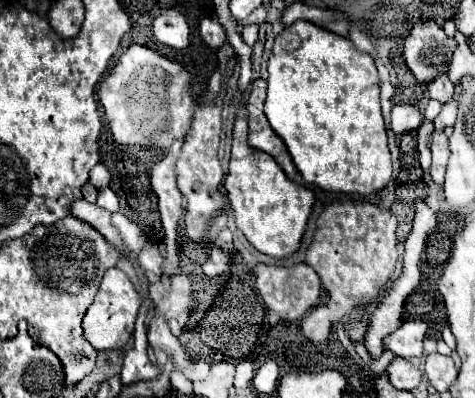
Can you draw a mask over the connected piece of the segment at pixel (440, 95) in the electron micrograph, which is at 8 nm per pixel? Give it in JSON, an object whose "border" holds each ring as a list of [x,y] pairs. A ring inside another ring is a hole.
{"border":[[[439,74],[431,84],[429,84],[429,98],[435,98],[439,102],[447,102],[453,96],[453,84],[447,74]]]}

